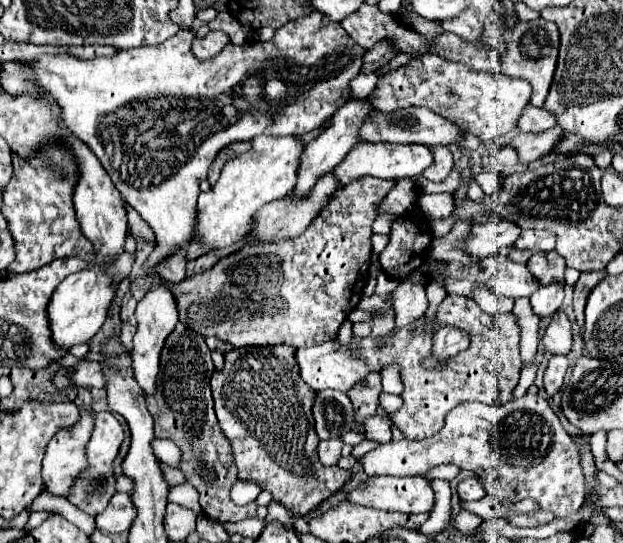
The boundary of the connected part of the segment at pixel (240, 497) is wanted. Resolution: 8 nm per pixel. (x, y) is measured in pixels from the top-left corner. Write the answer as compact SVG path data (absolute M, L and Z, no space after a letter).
M238 480L238 482L232 486L230 497L234 504L242 506L254 502L260 492L261 488L256 486L254 482L242 482L242 480Z

